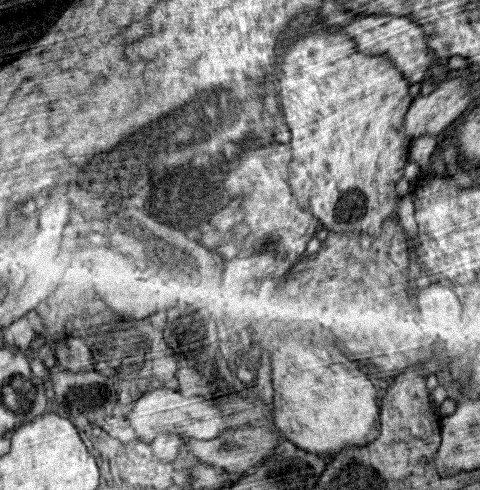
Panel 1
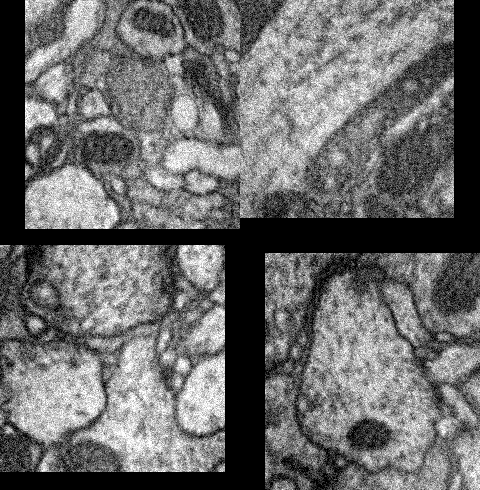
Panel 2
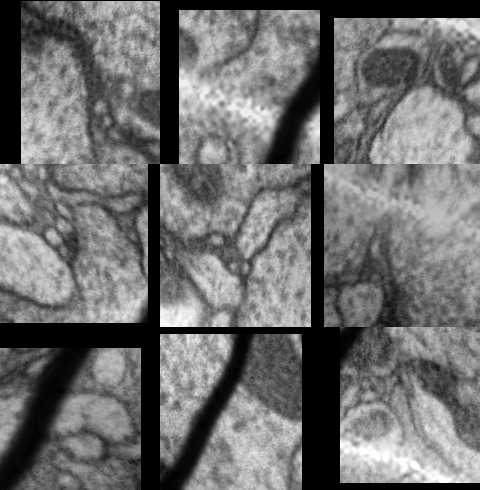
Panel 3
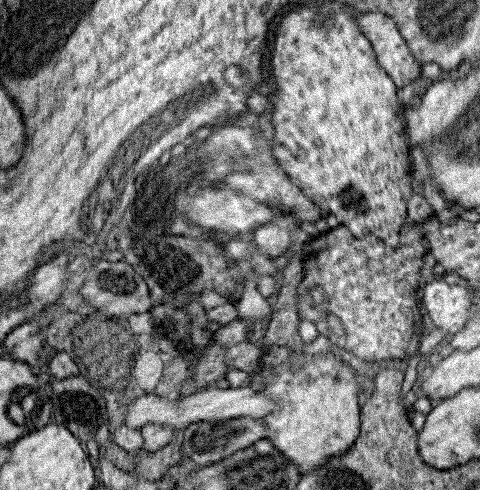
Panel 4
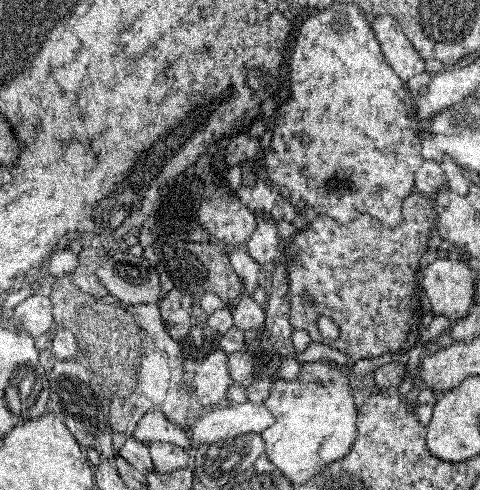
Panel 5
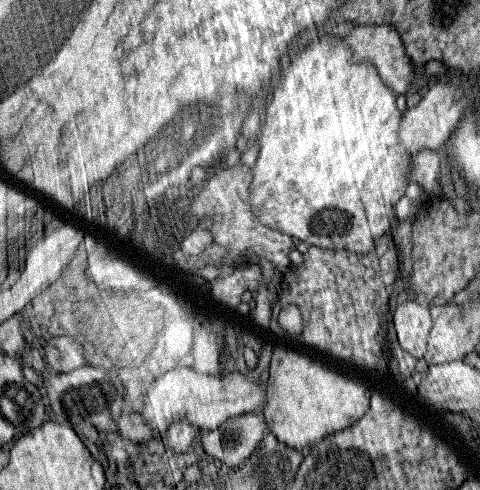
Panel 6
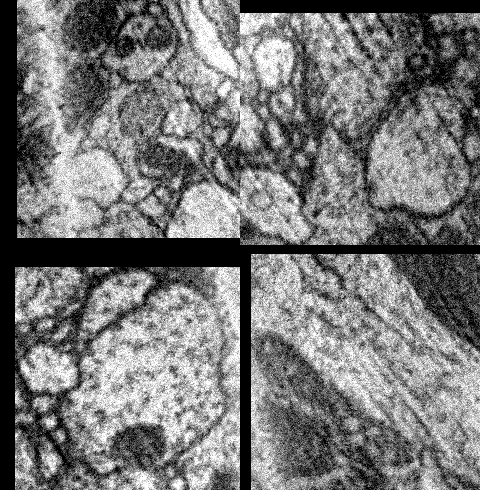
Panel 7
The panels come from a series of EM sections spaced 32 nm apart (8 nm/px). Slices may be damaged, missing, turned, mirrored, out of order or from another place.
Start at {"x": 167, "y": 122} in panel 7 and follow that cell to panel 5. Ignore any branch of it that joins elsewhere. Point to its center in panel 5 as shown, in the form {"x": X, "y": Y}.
{"x": 66, "y": 345}

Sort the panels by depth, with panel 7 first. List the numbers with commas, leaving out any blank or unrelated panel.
7, 1, 6, 3, 2, 4, 5

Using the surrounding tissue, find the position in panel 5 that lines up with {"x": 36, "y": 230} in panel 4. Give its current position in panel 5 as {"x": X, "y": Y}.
{"x": 49, "y": 218}

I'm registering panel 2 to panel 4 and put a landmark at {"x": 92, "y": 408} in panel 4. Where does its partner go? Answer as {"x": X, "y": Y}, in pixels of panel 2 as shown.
{"x": 121, "y": 149}

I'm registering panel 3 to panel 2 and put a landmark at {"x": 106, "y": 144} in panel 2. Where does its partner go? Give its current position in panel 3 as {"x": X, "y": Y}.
{"x": 391, "y": 63}

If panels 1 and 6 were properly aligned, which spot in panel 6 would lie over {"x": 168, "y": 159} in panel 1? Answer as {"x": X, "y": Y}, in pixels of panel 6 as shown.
{"x": 148, "y": 190}

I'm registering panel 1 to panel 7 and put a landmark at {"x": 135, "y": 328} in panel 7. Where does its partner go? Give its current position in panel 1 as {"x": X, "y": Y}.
{"x": 366, "y": 77}

